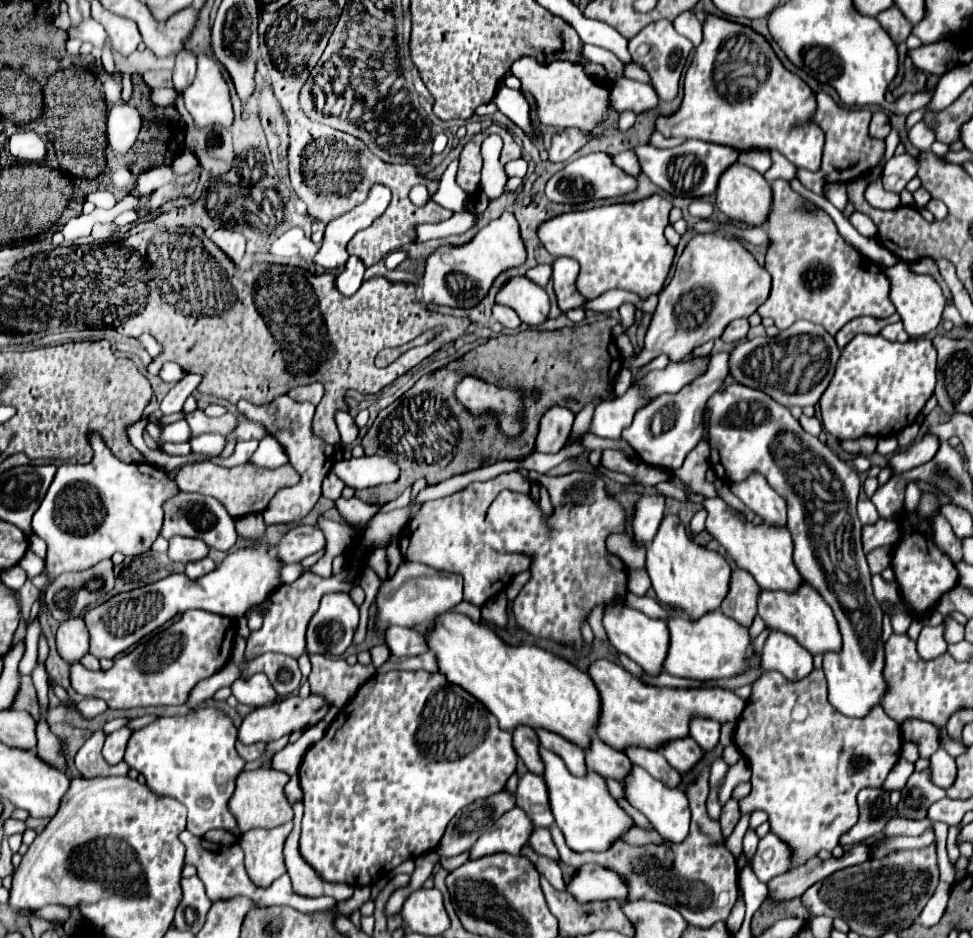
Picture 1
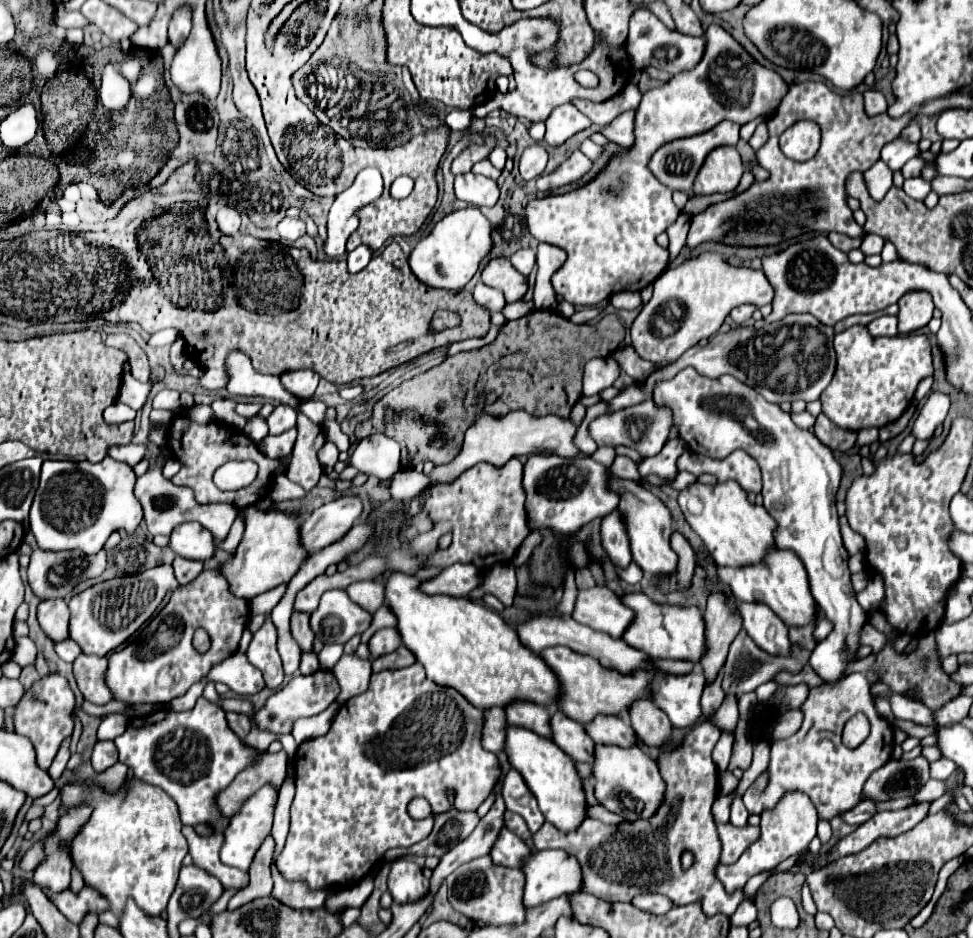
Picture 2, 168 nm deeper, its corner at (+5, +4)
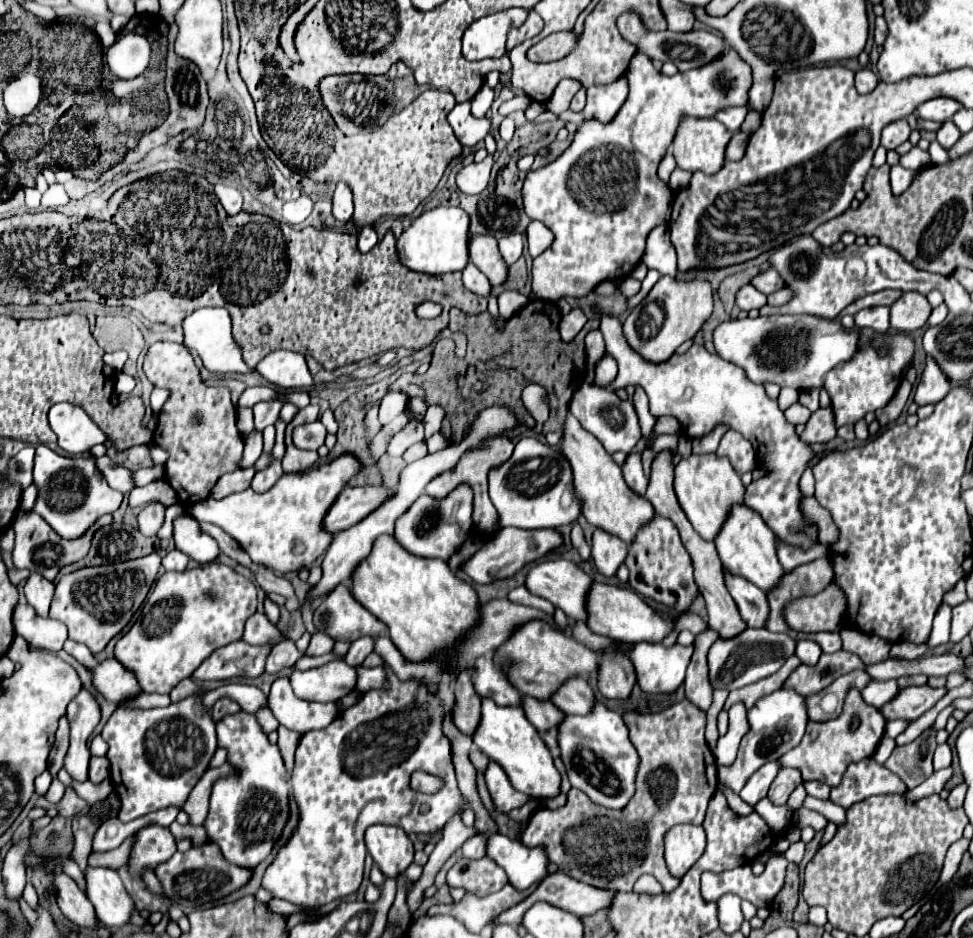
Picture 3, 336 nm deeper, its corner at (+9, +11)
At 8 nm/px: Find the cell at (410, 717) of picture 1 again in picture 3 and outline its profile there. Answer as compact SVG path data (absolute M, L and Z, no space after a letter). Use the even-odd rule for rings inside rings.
M386 667L390 681L388 691L368 691L362 699L338 713L338 717L326 729L314 729L304 733L296 749L296 763L292 771L292 789L300 805L300 823L288 845L278 851L274 863L266 869L262 887L272 897L284 899L306 911L318 909L334 899L356 893L362 883L362 869L366 857L364 831L374 823L398 825L406 833L434 833L454 815L462 803L462 793L454 777L454 765L450 759L450 743L442 733L442 717L450 713L454 705L452 685L442 683L438 695L432 697L426 687L416 681L398 681ZM416 769L424 769L430 775L442 777L444 787L438 793L418 793L410 787L410 775Z

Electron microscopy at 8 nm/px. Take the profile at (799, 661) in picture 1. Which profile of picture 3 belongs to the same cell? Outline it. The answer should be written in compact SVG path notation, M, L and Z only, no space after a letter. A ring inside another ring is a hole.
M724 569L724 581L726 581L726 589L732 595L732 599L736 601L746 625L754 627L754 629L762 629L766 623L766 617L768 617L766 593L762 593L762 589L750 585L750 581L746 581L744 577L734 577L732 573L726 573L726 569Z

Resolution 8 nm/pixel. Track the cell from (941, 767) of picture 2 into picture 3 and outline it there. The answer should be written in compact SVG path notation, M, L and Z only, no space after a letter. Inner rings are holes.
M946 743L944 745L938 745L938 749L934 753L934 771L944 769L950 763L952 763L952 751L950 751L950 747Z

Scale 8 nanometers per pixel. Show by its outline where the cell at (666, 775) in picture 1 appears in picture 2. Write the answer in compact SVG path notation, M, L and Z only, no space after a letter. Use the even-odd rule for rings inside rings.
M598 716L592 724L588 724L588 734L596 744L618 744L626 748L626 744L640 744L634 728L622 718L614 716Z

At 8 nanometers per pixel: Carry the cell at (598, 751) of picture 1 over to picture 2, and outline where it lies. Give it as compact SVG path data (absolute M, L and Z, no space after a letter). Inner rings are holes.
M556 710L552 714L552 736L554 744L560 746L570 758L578 762L594 762L594 740L586 736L586 728L570 720L564 712Z

